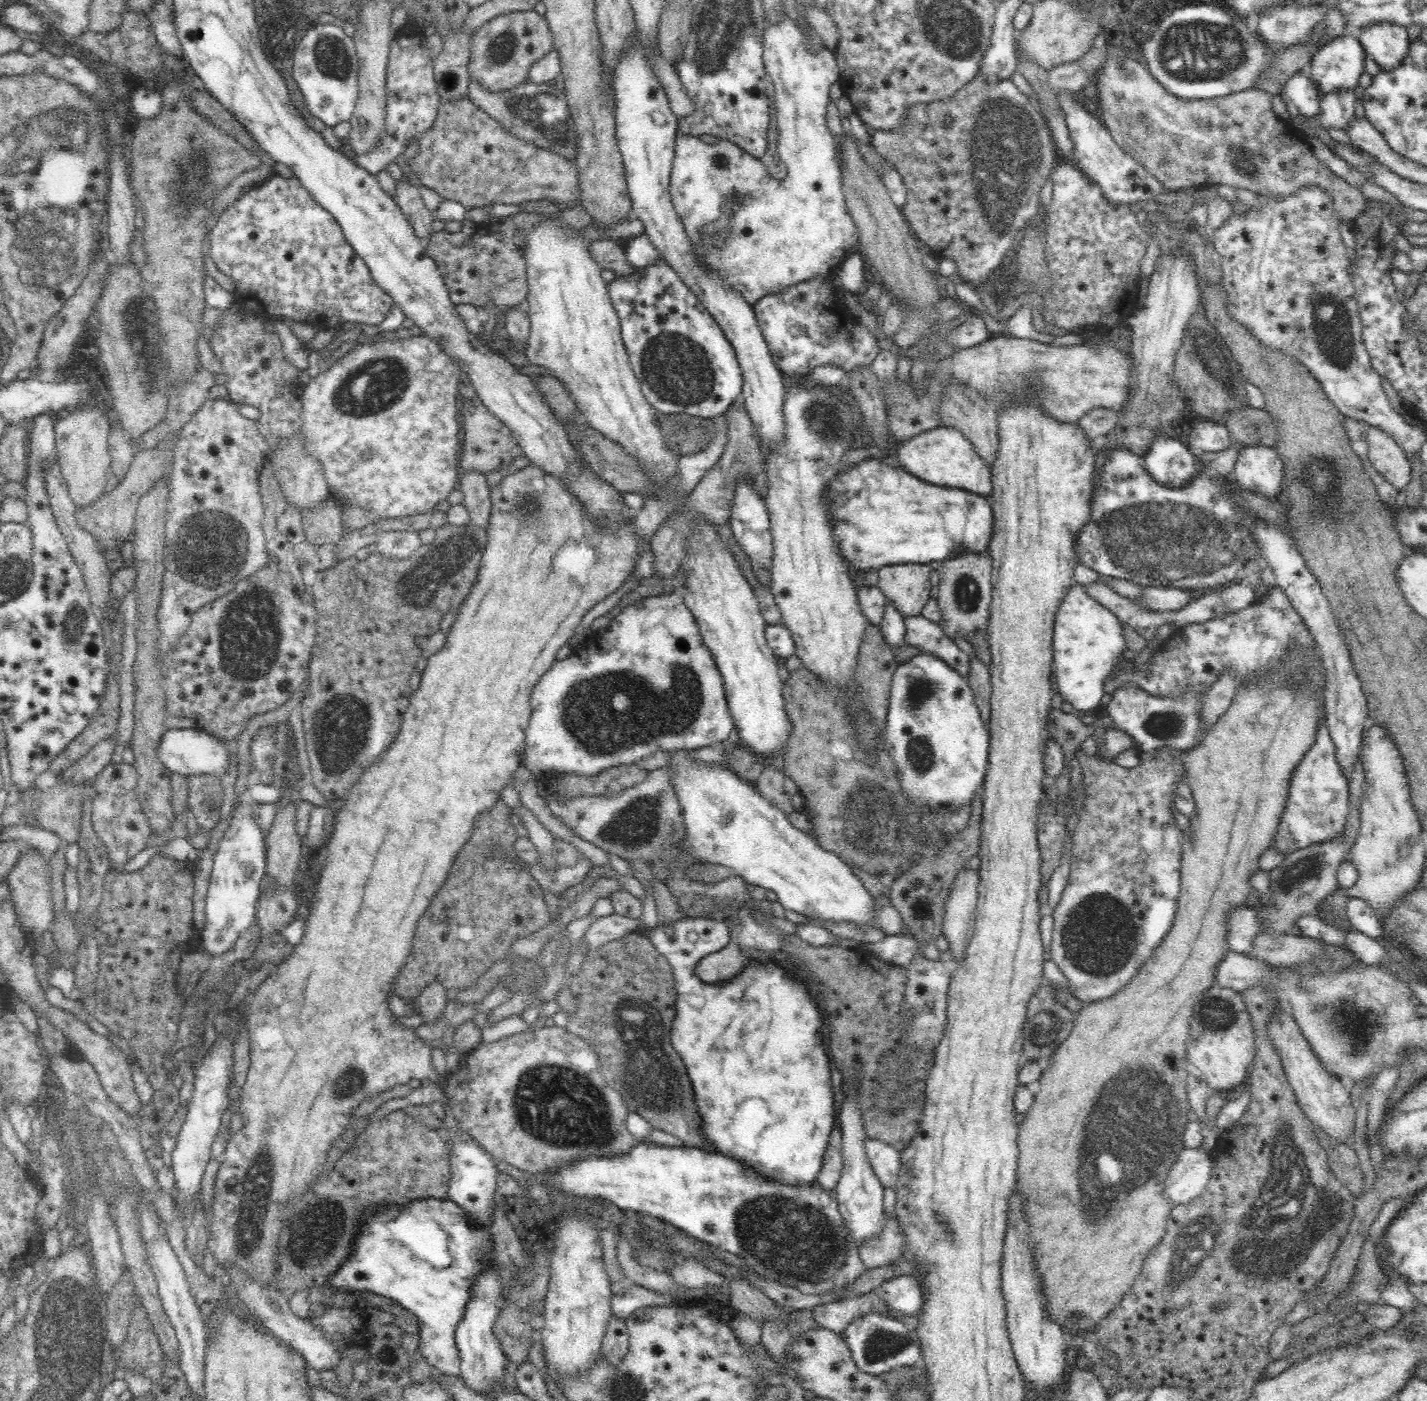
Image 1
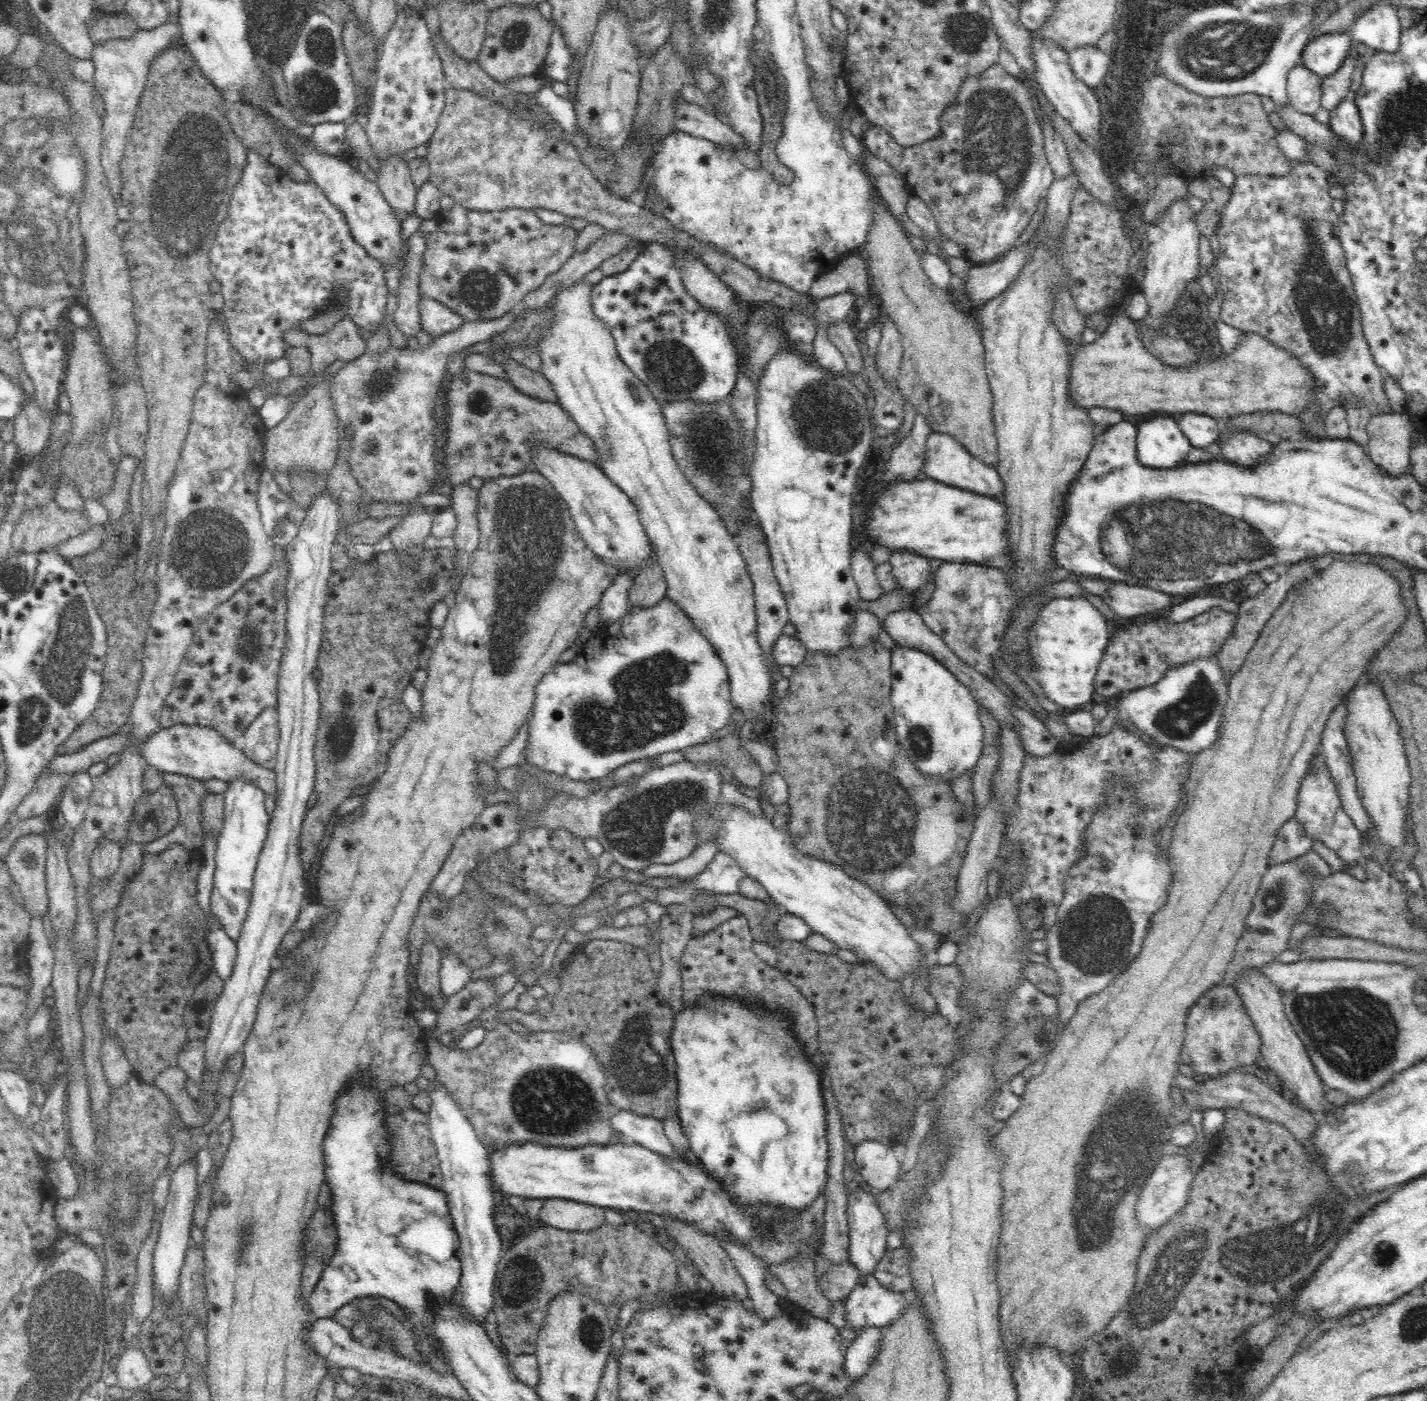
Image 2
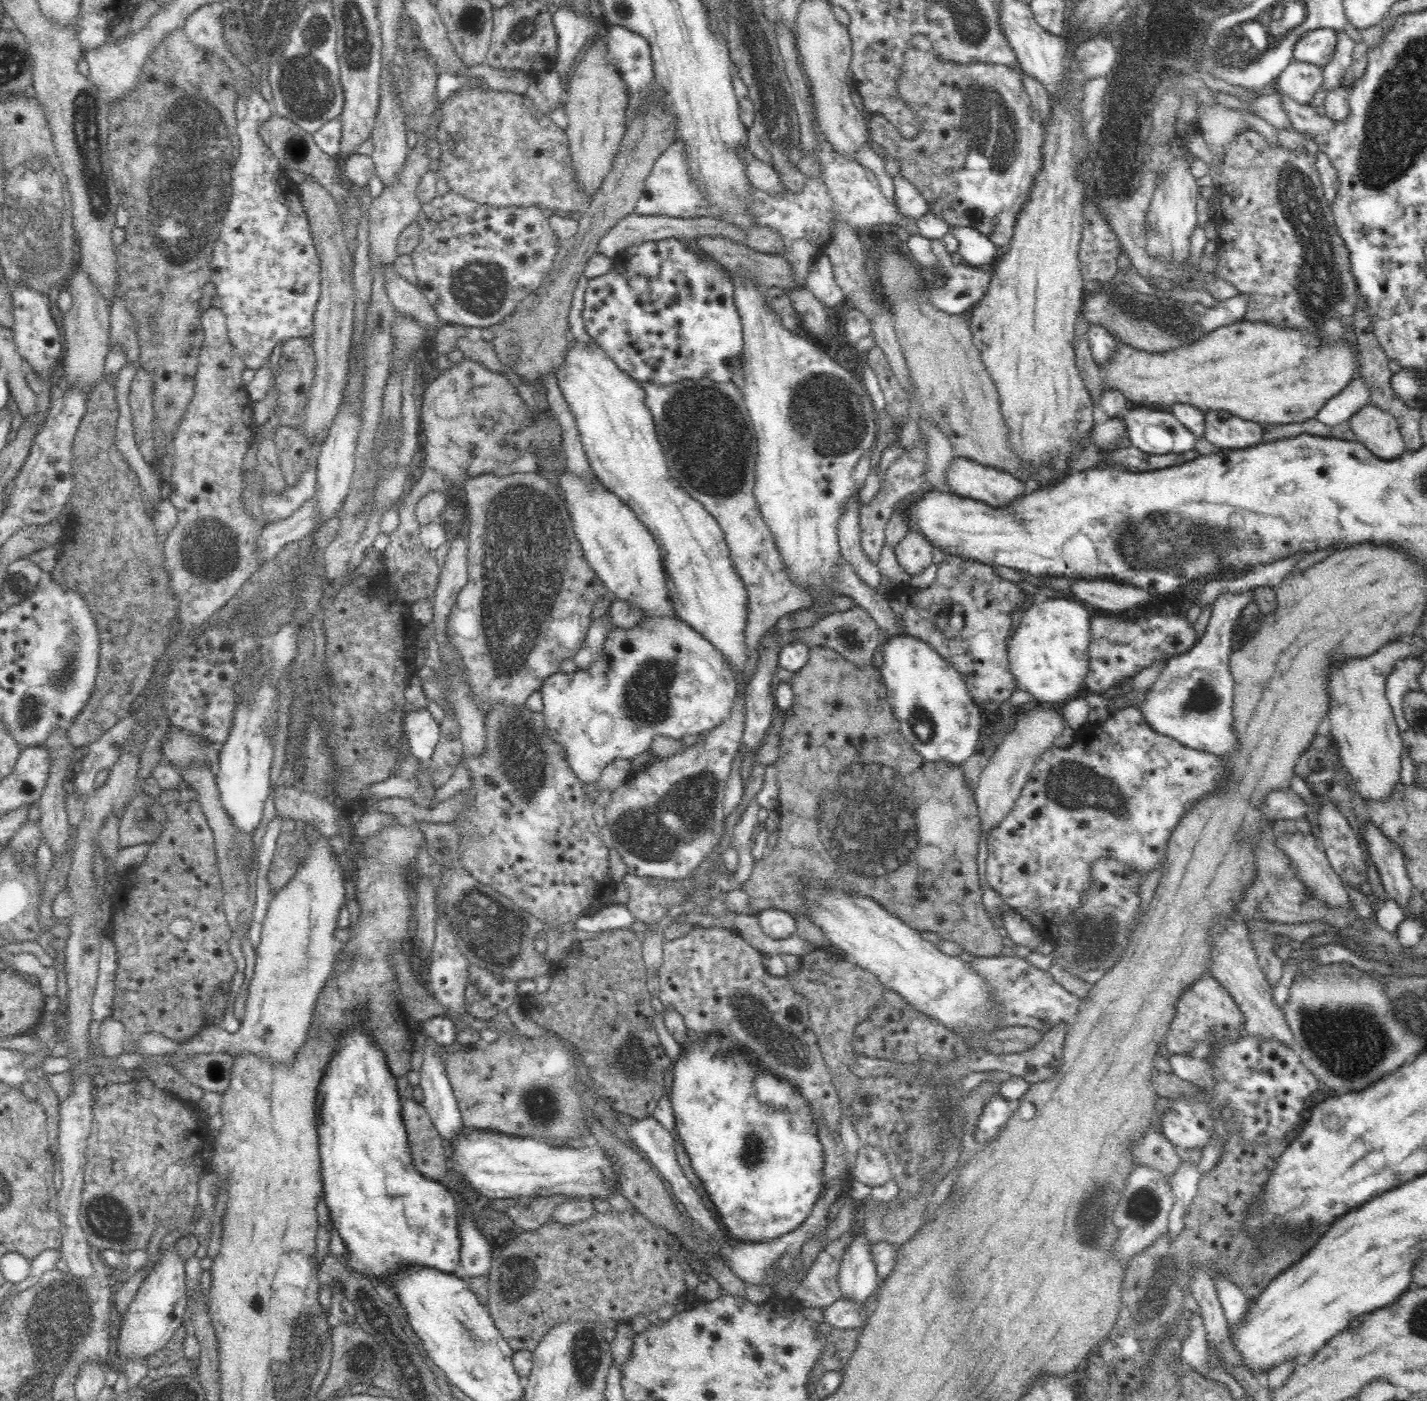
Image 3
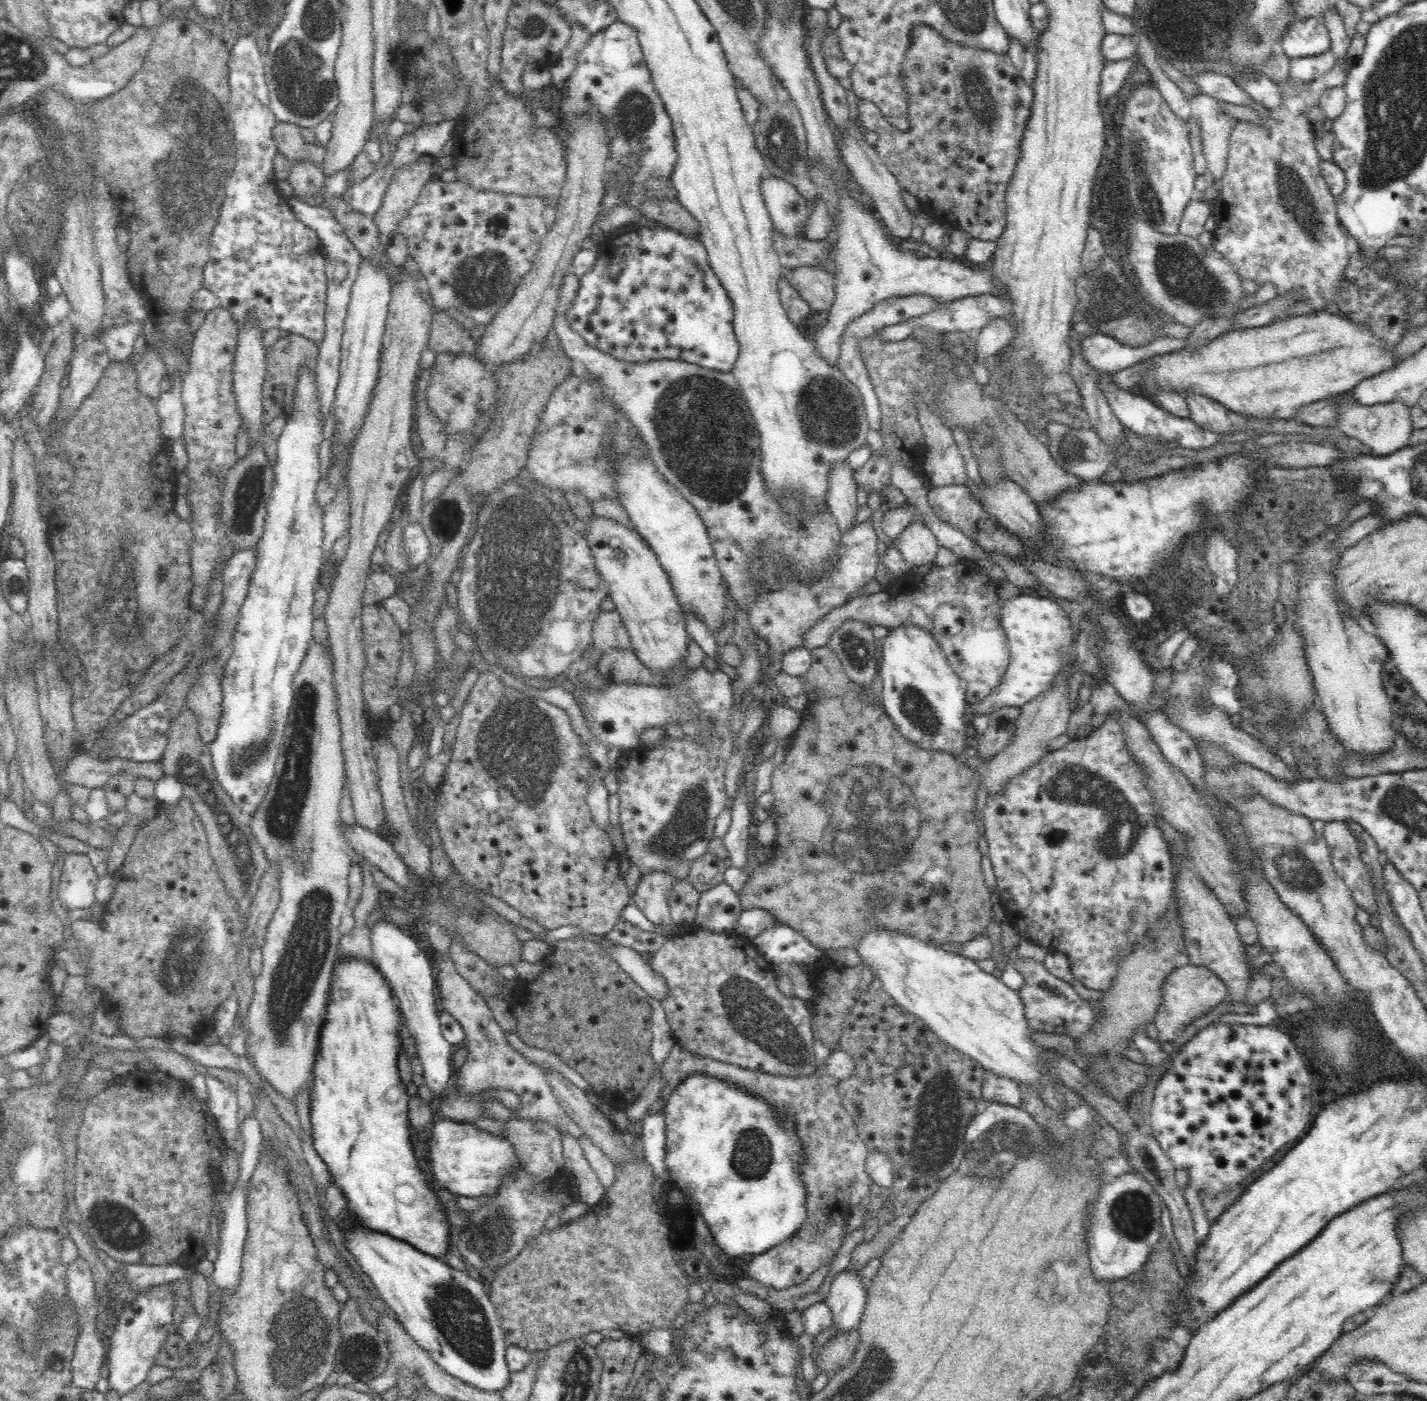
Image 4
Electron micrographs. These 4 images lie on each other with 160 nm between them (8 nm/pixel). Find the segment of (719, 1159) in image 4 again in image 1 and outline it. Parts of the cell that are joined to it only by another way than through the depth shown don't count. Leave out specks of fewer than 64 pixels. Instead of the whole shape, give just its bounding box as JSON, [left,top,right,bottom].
[645,917,834,1184]

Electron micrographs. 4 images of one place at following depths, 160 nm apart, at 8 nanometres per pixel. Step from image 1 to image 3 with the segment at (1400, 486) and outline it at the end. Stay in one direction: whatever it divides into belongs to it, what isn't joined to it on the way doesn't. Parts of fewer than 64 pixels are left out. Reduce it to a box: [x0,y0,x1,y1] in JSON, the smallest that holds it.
[1349,406,1406,458]

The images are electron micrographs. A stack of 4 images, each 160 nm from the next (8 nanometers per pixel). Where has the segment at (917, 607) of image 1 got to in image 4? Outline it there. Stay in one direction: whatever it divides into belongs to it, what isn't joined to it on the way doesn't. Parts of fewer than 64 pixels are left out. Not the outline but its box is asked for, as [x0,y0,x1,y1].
[893,520,939,569]

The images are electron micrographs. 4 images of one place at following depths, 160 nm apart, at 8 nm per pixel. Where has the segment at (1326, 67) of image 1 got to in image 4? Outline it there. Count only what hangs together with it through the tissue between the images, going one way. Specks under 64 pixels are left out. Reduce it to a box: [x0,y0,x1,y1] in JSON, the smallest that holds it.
[1279,17,1331,59]

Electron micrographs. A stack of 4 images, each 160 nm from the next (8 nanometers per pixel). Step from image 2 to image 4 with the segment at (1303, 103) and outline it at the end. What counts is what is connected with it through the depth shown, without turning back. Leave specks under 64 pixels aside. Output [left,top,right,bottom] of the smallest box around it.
[1289,50,1337,83]

